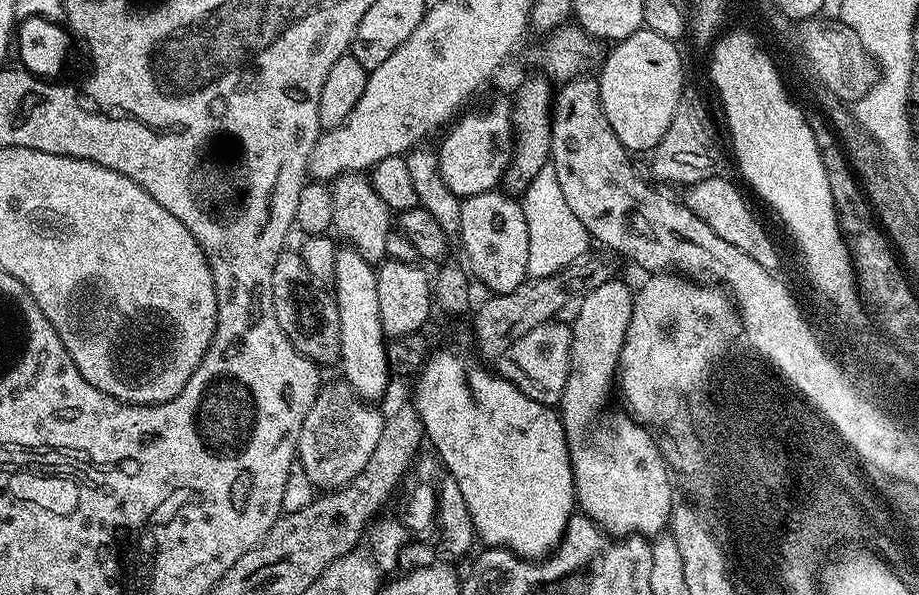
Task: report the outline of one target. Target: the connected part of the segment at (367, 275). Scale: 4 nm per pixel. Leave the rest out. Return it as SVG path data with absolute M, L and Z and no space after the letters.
M347 246L336 253L334 262L334 299L338 306L338 326L340 327L340 358L338 368L344 371L343 383L352 388L360 399L376 402L388 388L388 346L378 314L377 269L368 264L362 254Z

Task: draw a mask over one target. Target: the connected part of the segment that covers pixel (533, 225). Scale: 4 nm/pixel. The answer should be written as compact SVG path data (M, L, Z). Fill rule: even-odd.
M551 164L544 165L535 178L525 185L524 190L526 192L520 201L530 239L527 259L529 277L550 277L572 264L579 263L589 253L587 251L590 246L592 247L592 239L582 222L579 222L567 205L562 188L557 182L556 171Z

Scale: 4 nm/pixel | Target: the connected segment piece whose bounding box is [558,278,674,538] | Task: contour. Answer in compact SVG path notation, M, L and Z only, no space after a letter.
M616 279L605 280L579 301L580 309L576 312L576 321L571 321L570 324L572 349L566 386L560 395L558 411L568 439L568 456L572 459L572 477L579 511L590 517L613 538L637 534L645 538L655 538L669 527L674 507L674 480L668 464L665 463L661 445L656 445L648 433L651 431L631 415L621 411L622 413L608 412L603 416L604 407L608 404L608 395L614 392L614 381L618 376L620 355L626 330L630 326L634 303L633 289L628 289L622 281Z

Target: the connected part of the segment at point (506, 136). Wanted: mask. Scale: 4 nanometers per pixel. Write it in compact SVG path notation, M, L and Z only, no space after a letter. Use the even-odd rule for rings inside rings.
M500 100L485 116L476 116L473 120L464 120L449 130L444 138L444 145L439 145L440 173L442 182L450 186L450 190L458 197L473 196L483 192L491 192L497 187L500 179L505 179L510 168L514 133L512 130L512 109L509 101Z

